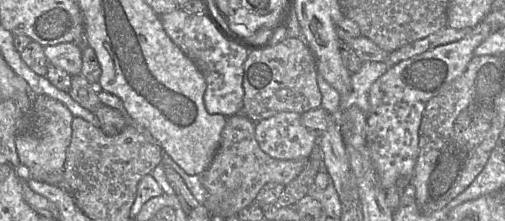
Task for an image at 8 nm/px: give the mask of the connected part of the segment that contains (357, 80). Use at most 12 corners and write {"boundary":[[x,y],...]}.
{"boundary":[[362,63],[351,76],[352,91],[341,113],[357,106],[368,118],[370,88],[389,68]]}

